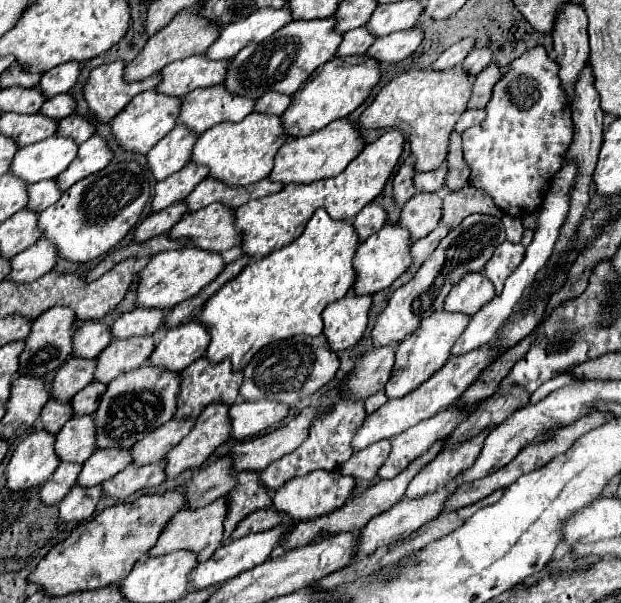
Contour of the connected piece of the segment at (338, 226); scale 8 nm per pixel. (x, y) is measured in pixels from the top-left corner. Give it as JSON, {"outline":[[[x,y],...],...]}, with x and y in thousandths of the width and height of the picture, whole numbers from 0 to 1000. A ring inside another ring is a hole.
{"outline":[[[510,347],[504,360],[498,363],[491,383],[485,393],[478,393],[469,406],[440,416],[433,426],[420,426],[414,433],[401,433],[391,449],[366,466],[346,489],[340,489],[327,509],[324,509],[324,526],[317,529],[324,539],[337,546],[340,566],[330,582],[330,595],[337,602],[356,602],[369,595],[375,602],[375,619],[388,619],[395,605],[407,595],[407,589],[440,569],[440,566],[456,566],[475,556],[494,556],[494,559],[510,559],[520,549],[520,532],[517,532],[517,516],[559,489],[572,466],[572,449],[565,443],[568,420],[578,406],[575,386],[565,373],[565,367],[536,367],[527,360],[523,347]]]}

